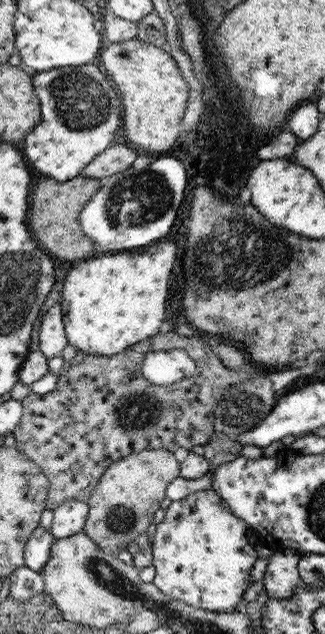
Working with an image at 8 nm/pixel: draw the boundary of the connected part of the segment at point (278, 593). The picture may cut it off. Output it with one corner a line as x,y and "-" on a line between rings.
276,550
269,557
263,577
264,587
269,598
280,600
290,598
301,583
299,570
300,554

